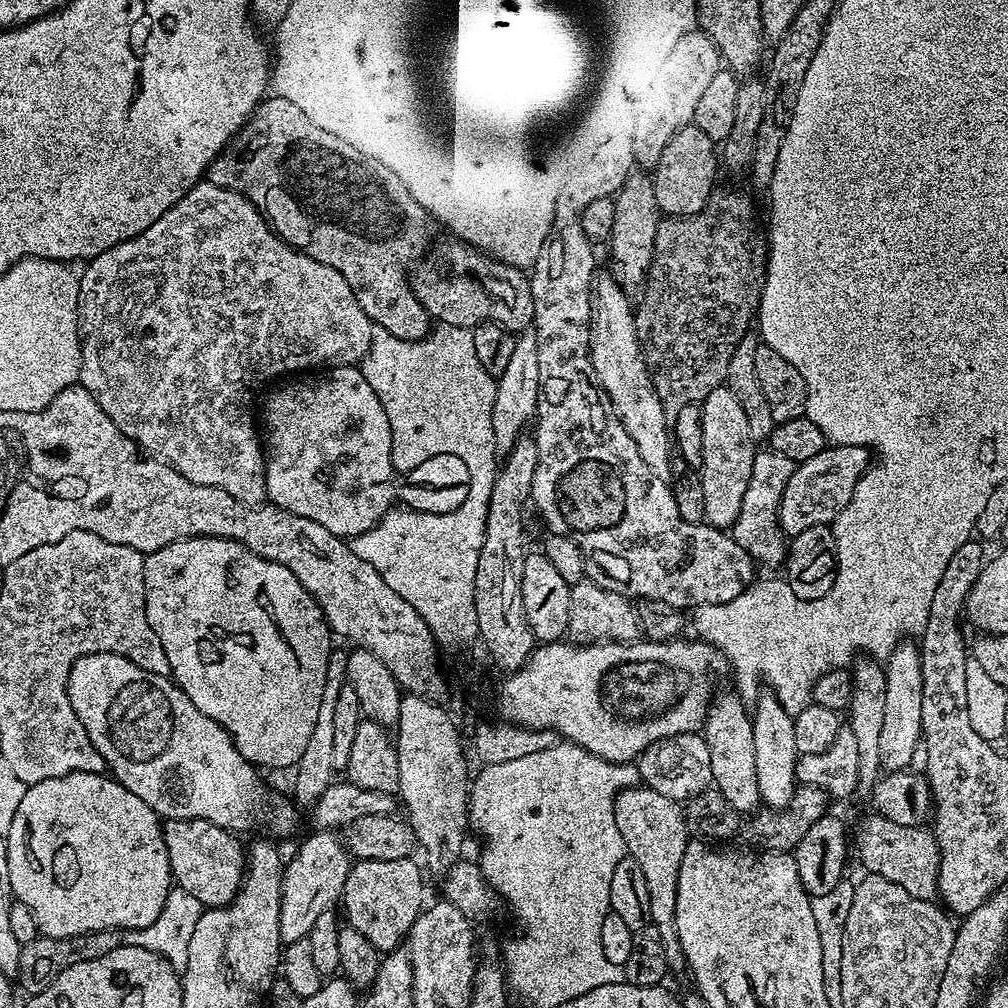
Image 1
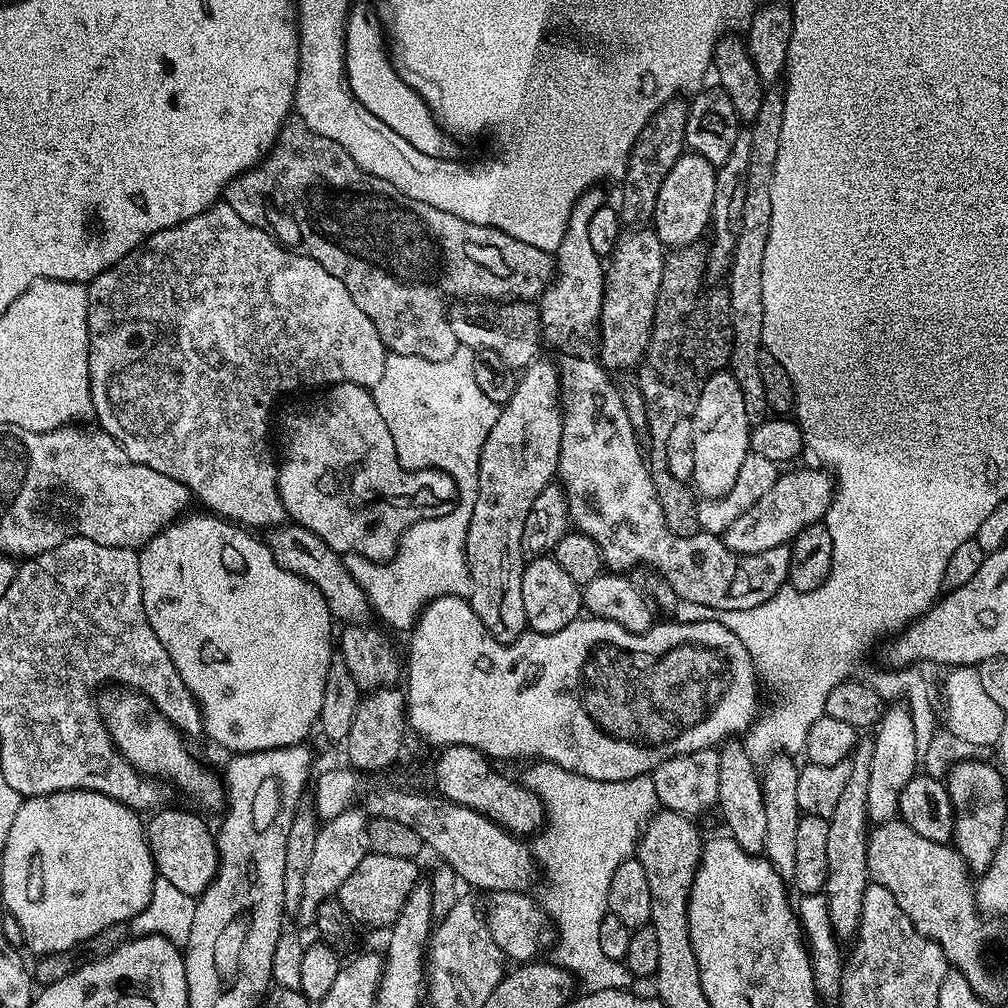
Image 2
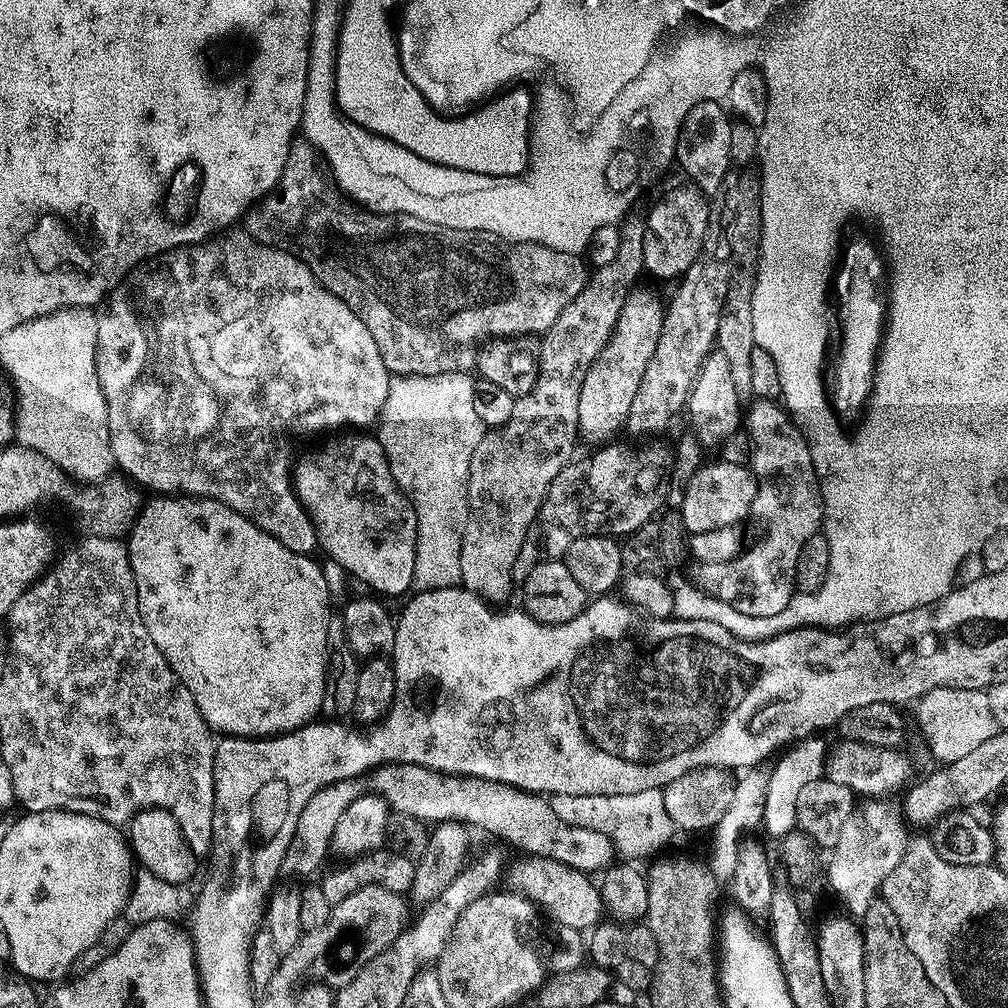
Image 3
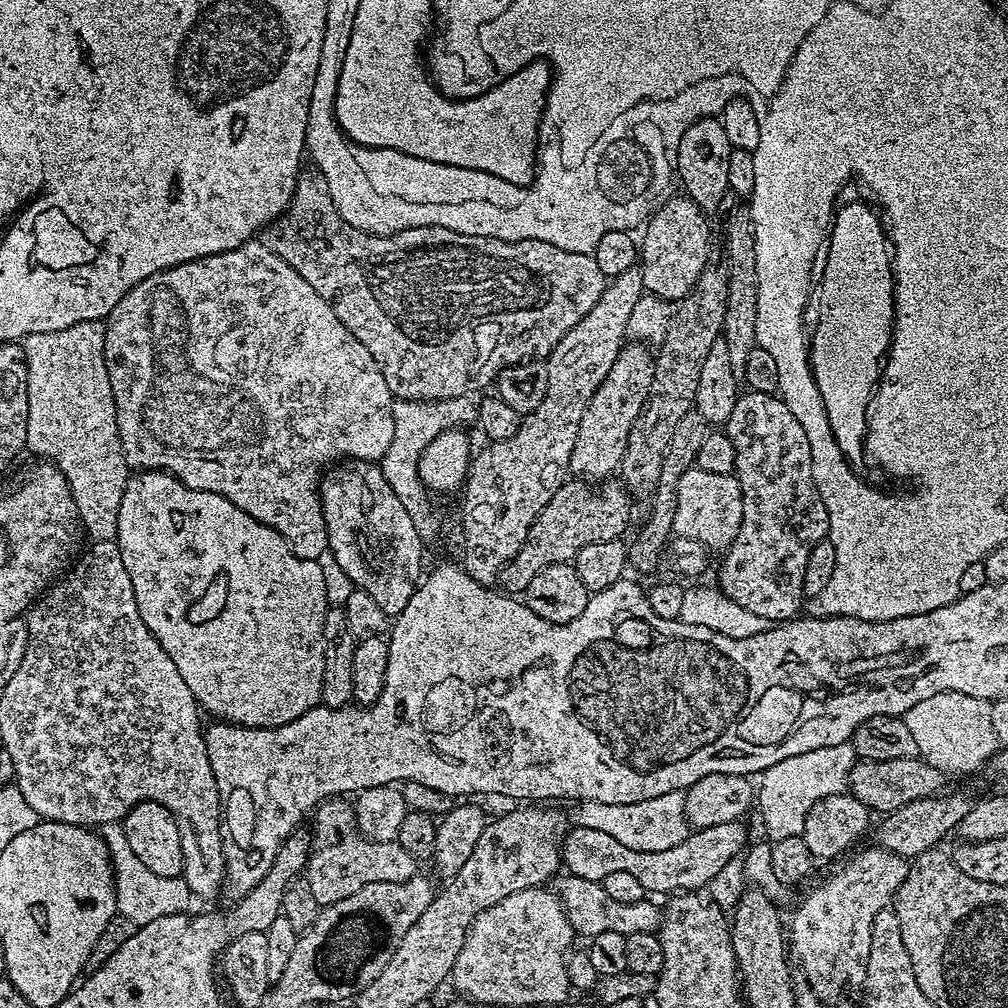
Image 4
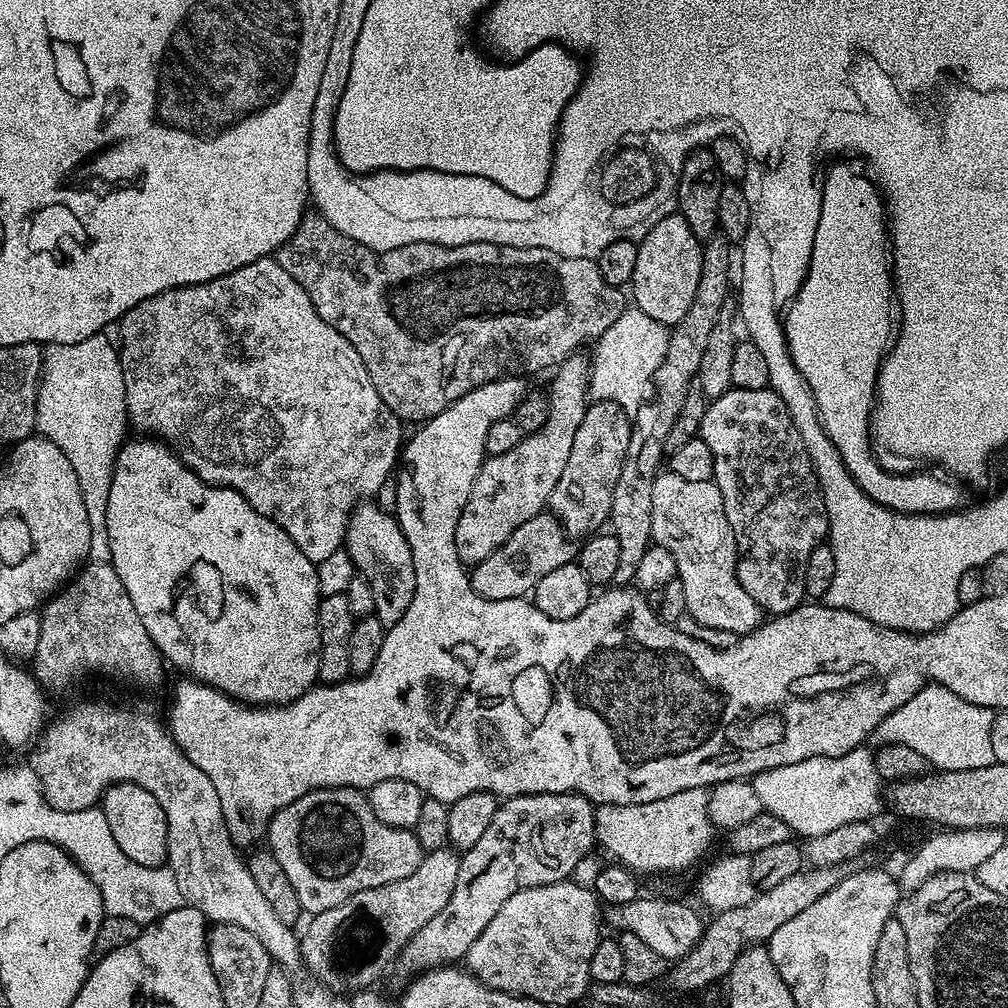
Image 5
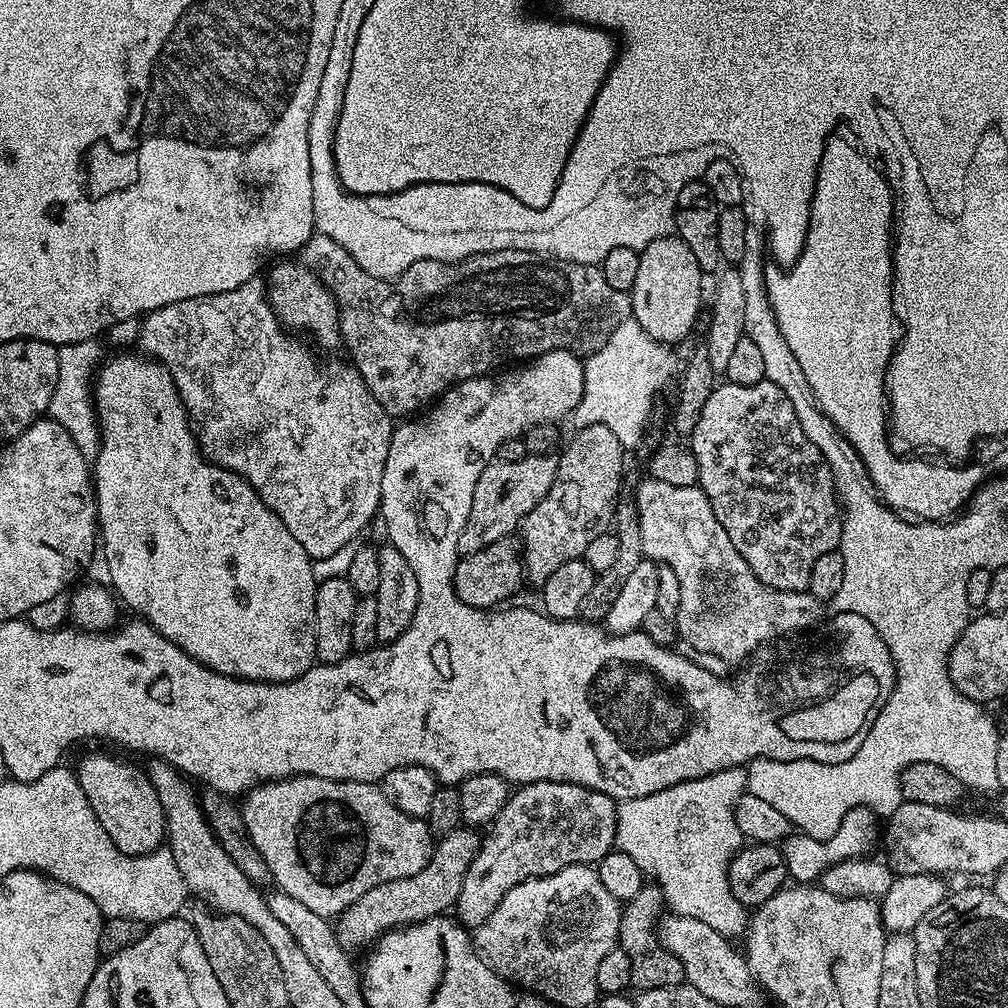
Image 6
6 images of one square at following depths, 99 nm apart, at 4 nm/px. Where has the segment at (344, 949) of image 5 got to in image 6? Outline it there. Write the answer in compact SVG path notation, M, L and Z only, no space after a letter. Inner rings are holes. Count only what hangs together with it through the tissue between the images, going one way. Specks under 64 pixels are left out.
M472 826L455 828L450 830L450 834L439 837L432 850L431 862L422 866L418 874L410 874L410 878L398 878L394 882L382 882L382 886L366 890L358 902L340 913L334 924L336 935L344 942L356 940L358 947L367 949L386 932L445 915L456 903L458 890L462 890L466 870L470 870L470 862L474 862L478 854L481 839L481 833Z

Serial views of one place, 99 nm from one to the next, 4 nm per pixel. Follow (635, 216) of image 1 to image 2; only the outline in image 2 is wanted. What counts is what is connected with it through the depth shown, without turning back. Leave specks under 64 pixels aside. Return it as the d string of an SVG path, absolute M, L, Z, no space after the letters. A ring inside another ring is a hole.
M636 226L621 231L612 255L607 257L604 270L604 297L600 307L600 326L598 329L598 359L609 373L635 369L644 359L644 352L652 337L652 323L658 302L658 290L662 286L662 270L666 245L658 238L656 229L651 226Z

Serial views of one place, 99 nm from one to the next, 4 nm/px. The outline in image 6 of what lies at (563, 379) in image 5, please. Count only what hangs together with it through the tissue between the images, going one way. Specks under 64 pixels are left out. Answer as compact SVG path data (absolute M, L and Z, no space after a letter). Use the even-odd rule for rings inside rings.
M526 455L518 458L518 462L502 462L497 459L488 464L486 470L478 478L478 486L474 486L474 502L470 502L470 518L466 518L466 526L458 534L458 550L460 556L469 556L482 550L488 544L502 539L503 536L515 533L520 522L554 486L556 473L555 455Z

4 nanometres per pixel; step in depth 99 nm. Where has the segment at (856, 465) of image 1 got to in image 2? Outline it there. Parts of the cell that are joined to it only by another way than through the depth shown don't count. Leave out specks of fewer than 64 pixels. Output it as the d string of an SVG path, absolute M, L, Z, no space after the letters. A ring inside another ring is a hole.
M820 466L815 467L796 468L793 472L786 473L785 476L784 473L777 475L774 486L770 486L770 490L766 490L766 494L762 494L762 498L758 498L758 502L754 502L754 506L750 506L750 510L743 512L729 528L724 529L722 539L725 546L731 552L737 552L739 556L758 554L766 550L774 550L783 544L791 545L795 536L806 526L821 523L825 514L828 513L828 507L832 505L837 486L831 471Z

